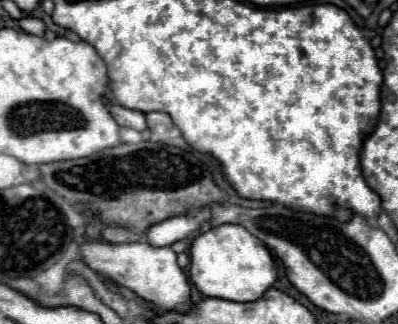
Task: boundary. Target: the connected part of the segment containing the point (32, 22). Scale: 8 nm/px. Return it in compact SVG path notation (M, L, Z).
M18 19L18 25L20 29L24 29L26 33L32 33L32 35L44 35L46 33L46 25L42 19Z

